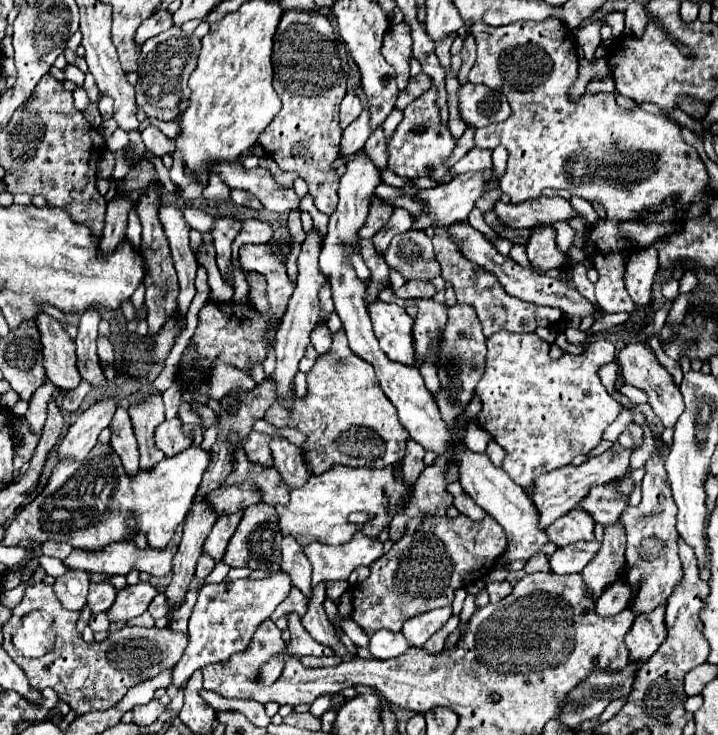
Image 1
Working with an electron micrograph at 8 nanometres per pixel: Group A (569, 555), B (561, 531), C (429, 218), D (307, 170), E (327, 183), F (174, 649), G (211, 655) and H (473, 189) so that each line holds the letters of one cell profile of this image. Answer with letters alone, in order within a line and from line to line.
A
B
C H
D E
F
G

